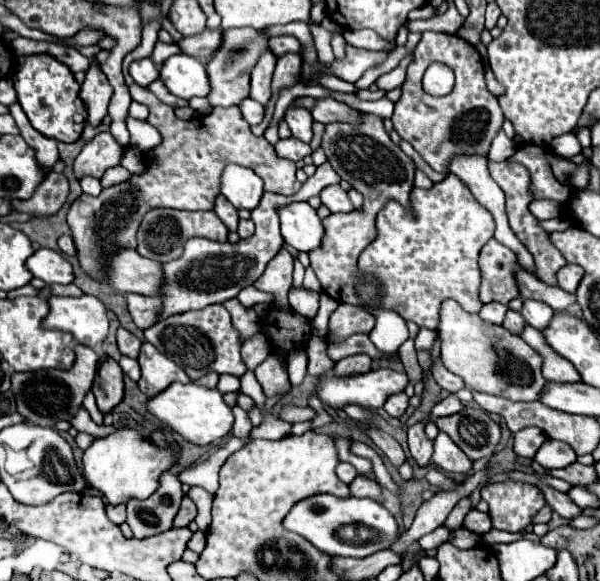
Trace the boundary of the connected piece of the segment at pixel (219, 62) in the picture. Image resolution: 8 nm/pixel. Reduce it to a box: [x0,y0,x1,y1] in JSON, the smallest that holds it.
[207,28,267,106]

